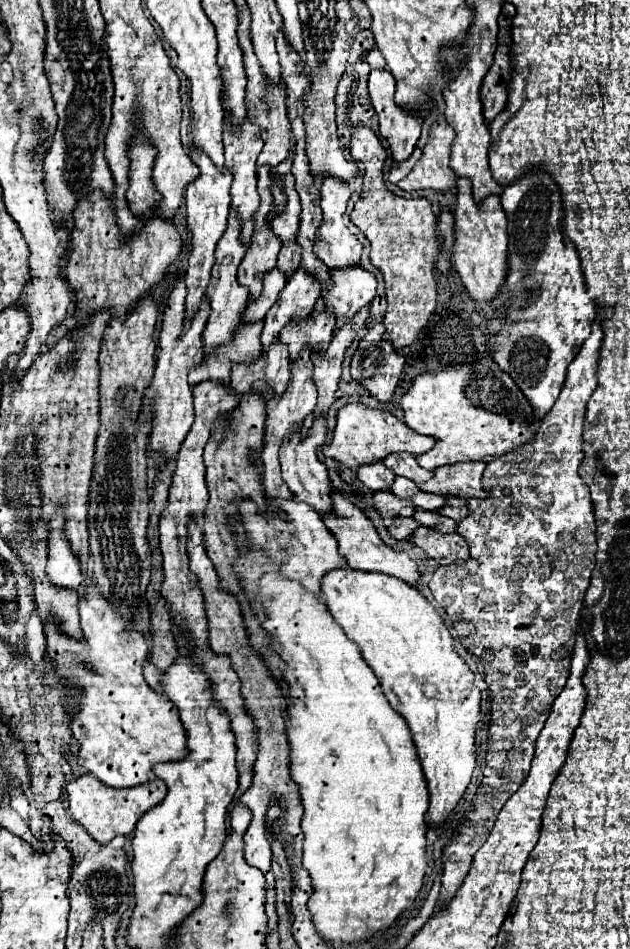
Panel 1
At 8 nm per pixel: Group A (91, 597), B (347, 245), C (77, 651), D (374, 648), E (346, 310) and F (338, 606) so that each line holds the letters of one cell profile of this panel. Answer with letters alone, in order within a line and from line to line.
A C
B
D F
E

